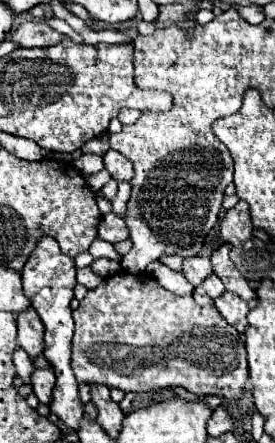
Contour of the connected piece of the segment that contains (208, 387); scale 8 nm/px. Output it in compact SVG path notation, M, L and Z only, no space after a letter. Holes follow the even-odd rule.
M118 272L104 282L88 290L86 298L74 310L74 338L72 338L72 370L80 384L102 382L110 388L120 388L124 392L150 392L158 388L182 386L196 396L220 396L224 400L240 400L248 382L248 362L244 336L230 326L216 306L198 306L190 294L176 296L162 288L156 278L148 276L142 280L128 272ZM118 346L146 348L162 346L162 352L118 352Z

